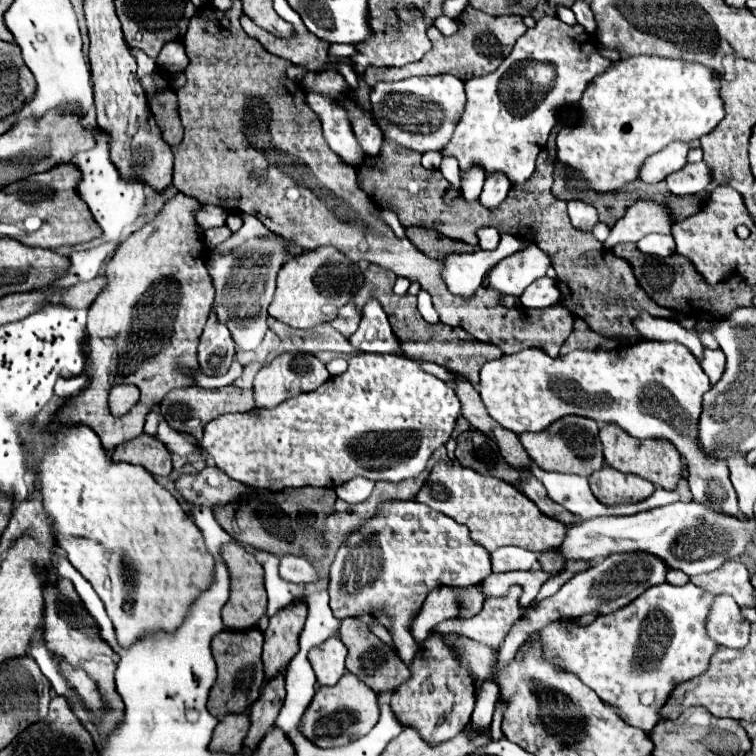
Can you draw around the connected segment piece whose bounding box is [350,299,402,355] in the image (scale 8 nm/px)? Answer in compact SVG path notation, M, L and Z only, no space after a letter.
M370 299L362 309L362 321L358 331L350 337L350 343L360 351L370 353L396 353L402 355L398 337L392 333L388 317L376 299Z

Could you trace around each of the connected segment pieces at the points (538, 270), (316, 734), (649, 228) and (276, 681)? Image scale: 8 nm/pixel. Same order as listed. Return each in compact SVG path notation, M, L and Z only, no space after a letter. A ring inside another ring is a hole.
M530 245L528 249L508 255L492 265L488 271L488 287L498 293L522 295L532 281L544 277L548 265L550 257L536 245Z
M346 673L344 679L340 679L332 687L318 687L304 719L300 725L300 731L312 739L318 747L336 747L346 745L362 735L366 735L380 719L380 705L378 695L372 693L372 687L356 679L356 675Z
M636 201L632 207L628 207L626 215L612 227L610 237L604 241L606 247L614 247L622 241L640 241L650 233L660 235L672 235L674 221L664 215L664 207L656 207L656 203L648 201Z
M278 673L276 677L272 677L264 689L260 699L250 707L250 717L252 717L252 725L250 731L244 739L244 745L250 749L256 749L256 745L262 741L262 737L272 729L276 715L280 713L280 707L284 703L284 673Z

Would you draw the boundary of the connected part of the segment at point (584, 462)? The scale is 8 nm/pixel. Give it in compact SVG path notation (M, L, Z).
M568 415L564 419L558 419L552 423L552 427L538 431L538 433L524 433L520 435L520 441L530 455L530 459L540 465L544 471L560 471L560 473L576 473L590 477L596 469L604 465L602 457L602 443L598 437L598 425L592 419L586 417L574 417Z

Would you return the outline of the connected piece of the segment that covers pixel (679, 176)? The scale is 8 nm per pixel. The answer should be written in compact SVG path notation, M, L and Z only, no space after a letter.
M702 161L702 163L688 163L680 171L674 171L672 175L668 175L666 183L674 195L694 195L704 191L710 179L712 179L710 169Z

